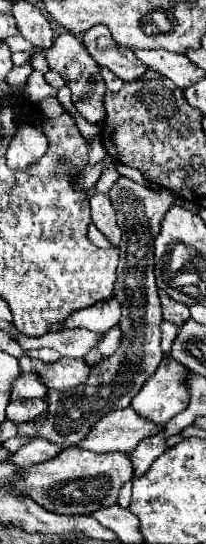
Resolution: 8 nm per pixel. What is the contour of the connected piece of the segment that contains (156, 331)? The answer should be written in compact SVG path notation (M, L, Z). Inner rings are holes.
M119 178L119 182L111 188L109 196L117 212L117 224L123 232L119 242L121 254L115 284L115 298L123 304L121 306L123 316L119 322L119 328L123 332L121 346L115 356L105 358L101 364L93 368L85 384L79 384L71 390L51 390L51 410L47 412L47 418L37 424L33 422L17 424L17 436L45 438L53 444L59 444L61 448L77 444L107 412L113 412L115 408L127 408L135 398L135 394L143 388L145 380L155 372L155 368L163 360L163 352L159 348L161 344L159 324L163 322L163 314L153 274L153 242L155 236L159 234L159 224L167 208L177 196L169 190L153 190L135 184L133 180L127 178Z

